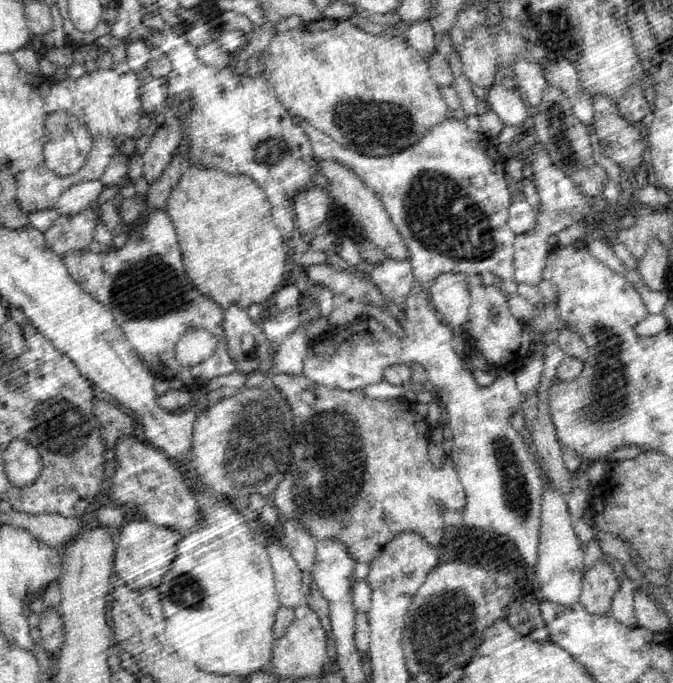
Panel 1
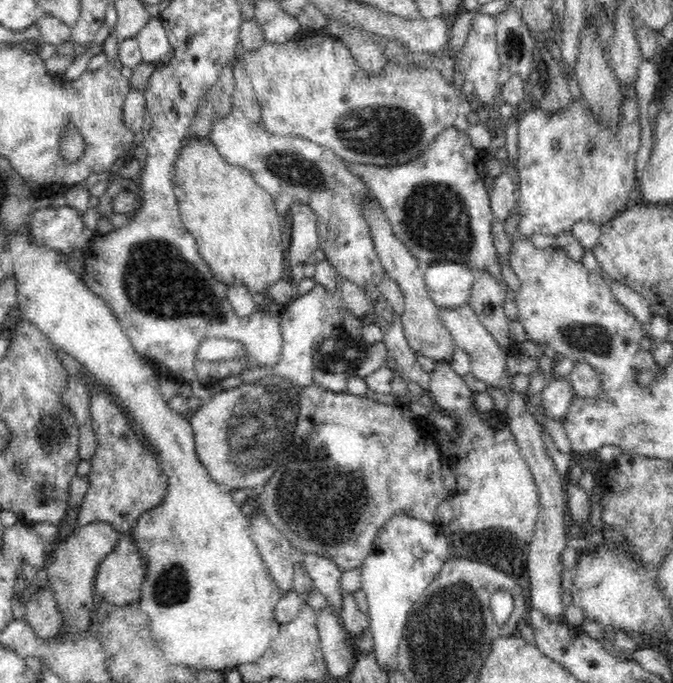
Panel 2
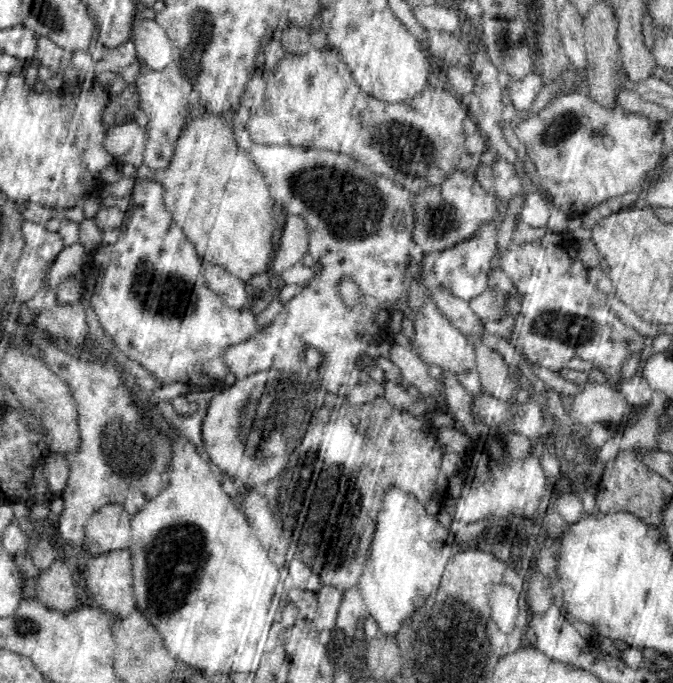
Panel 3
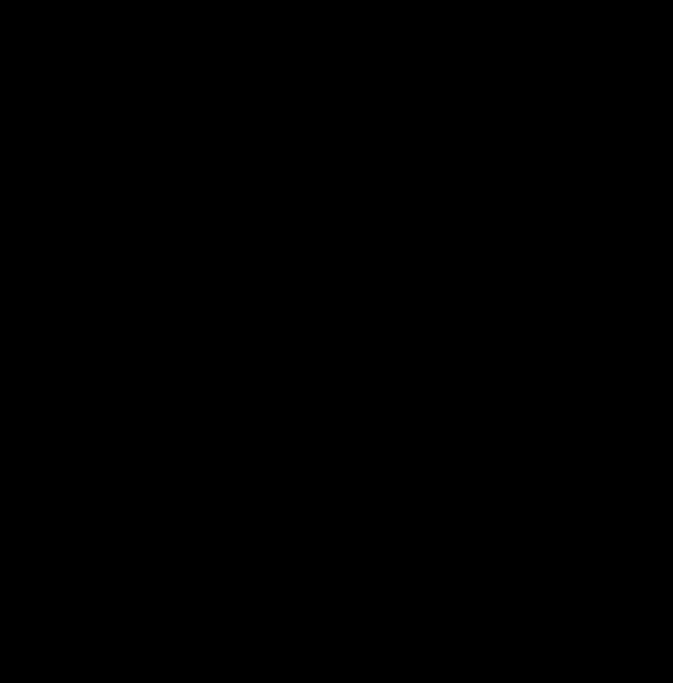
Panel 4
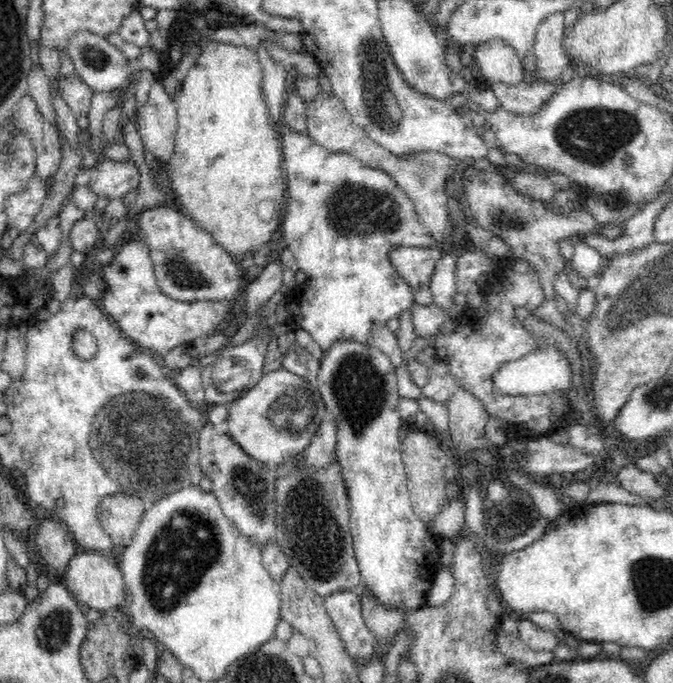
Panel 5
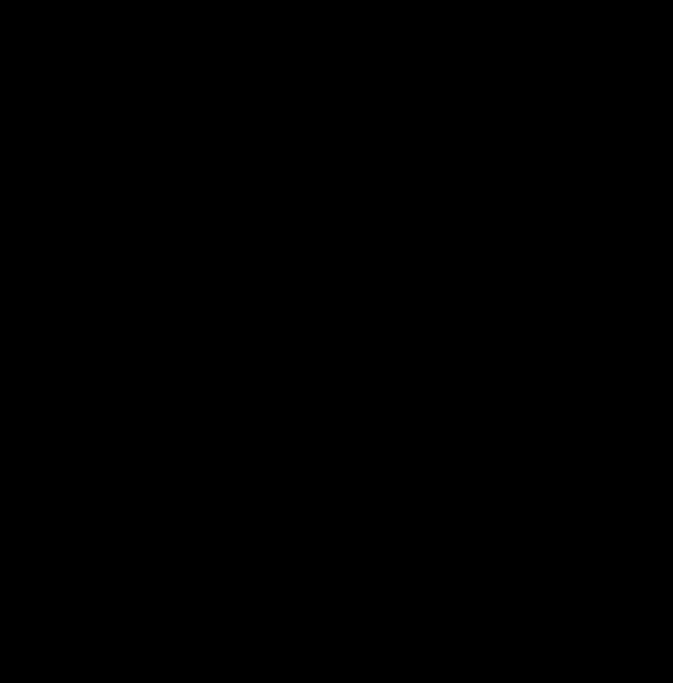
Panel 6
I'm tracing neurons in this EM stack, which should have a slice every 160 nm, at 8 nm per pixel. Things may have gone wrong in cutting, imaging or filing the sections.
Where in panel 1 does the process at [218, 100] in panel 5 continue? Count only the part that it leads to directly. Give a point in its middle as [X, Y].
[231, 250]

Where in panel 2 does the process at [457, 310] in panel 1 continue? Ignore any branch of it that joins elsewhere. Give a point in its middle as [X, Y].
[447, 285]

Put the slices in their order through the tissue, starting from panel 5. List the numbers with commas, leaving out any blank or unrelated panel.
5, 3, 2, 1

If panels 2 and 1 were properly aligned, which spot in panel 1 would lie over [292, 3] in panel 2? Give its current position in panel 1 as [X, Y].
[310, 0]

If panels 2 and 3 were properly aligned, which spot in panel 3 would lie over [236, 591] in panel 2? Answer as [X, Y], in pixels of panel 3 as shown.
[240, 595]

